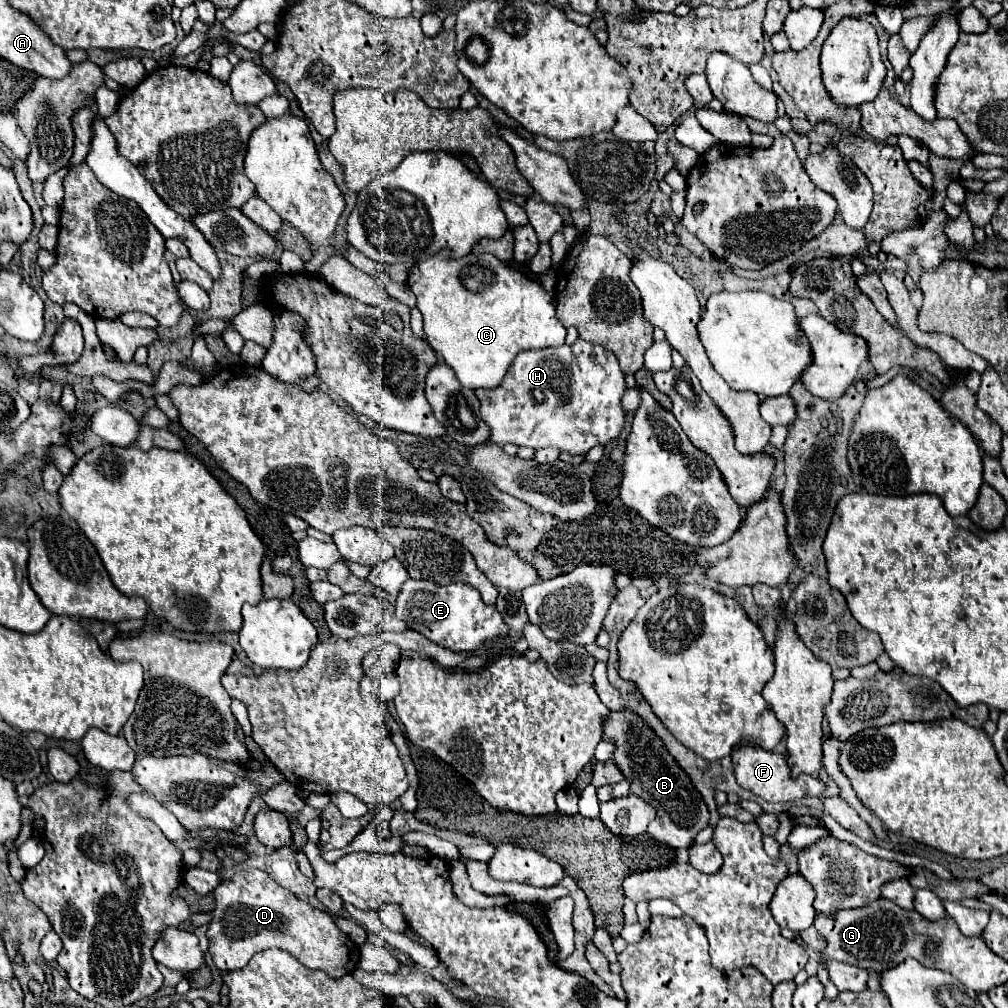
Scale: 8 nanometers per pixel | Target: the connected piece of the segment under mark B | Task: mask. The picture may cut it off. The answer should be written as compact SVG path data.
M629 710L609 714L603 726L603 738L615 740L617 750L613 754L613 762L631 782L631 792L657 806L657 818L649 824L649 836L671 848L690 847L697 832L707 826L709 812L689 776L679 770L673 756L663 748L663 742L645 726L639 716Z

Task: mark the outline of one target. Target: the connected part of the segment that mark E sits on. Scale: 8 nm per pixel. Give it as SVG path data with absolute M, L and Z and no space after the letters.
M407 580L397 596L395 614L403 620L411 630L421 632L437 646L443 646L451 652L471 654L481 646L493 644L499 638L509 636L509 626L503 622L497 608L491 604L487 606L481 600L479 590L471 584L455 582L449 586L439 586L429 580Z

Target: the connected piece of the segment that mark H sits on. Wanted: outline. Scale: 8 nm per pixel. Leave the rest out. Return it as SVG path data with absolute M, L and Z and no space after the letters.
M577 338L571 346L563 344L559 348L519 352L515 362L511 362L503 382L495 390L475 390L475 394L481 402L481 416L491 428L491 442L511 442L515 446L529 446L533 450L555 446L561 452L587 454L593 446L605 446L621 434L627 418L627 412L621 406L625 390L625 374L619 368L619 360L615 360L615 356L603 346L595 346Z

